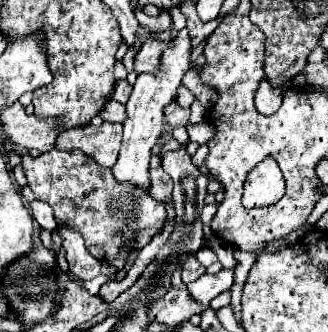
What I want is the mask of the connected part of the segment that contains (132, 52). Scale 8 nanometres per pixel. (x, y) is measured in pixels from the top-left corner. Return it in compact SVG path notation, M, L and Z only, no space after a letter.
M137 36L134 45L132 47L128 48L128 52L122 59L122 63L124 64L128 73L130 73L134 70L134 57L137 54L138 50L140 49L141 45L142 45L142 43L141 43L139 37Z

